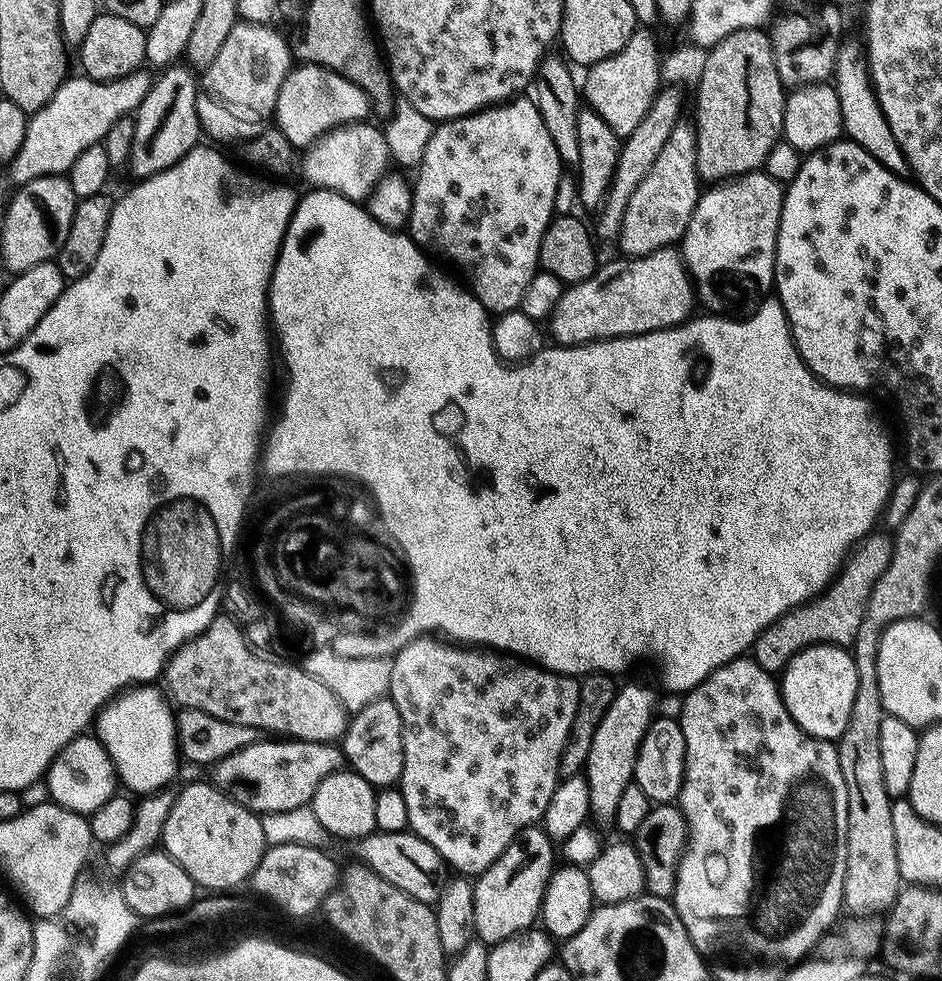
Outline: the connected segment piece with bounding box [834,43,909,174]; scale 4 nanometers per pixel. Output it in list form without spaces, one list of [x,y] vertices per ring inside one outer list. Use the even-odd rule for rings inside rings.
[[[845,43],[841,47],[836,59],[834,73],[834,87],[840,99],[842,110],[842,132],[847,139],[852,140],[862,150],[866,150],[879,164],[889,168],[891,172],[904,174],[909,171],[907,160],[904,159],[904,151],[898,146],[890,126],[881,114],[880,104],[875,98],[872,81],[866,69],[866,60],[862,55],[862,48],[856,44]]]

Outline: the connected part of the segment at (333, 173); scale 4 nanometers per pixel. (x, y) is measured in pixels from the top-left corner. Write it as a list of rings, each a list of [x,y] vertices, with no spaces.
[[[369,121],[344,124],[327,132],[309,145],[303,156],[302,174],[311,187],[330,189],[357,202],[365,201],[375,191],[392,164],[385,131]]]

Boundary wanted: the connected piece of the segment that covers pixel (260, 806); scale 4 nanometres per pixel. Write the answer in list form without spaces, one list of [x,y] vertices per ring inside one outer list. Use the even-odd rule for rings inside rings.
[[[261,738],[257,744],[246,746],[246,750],[238,750],[238,754],[230,754],[217,764],[211,765],[211,783],[228,793],[233,800],[245,804],[257,814],[269,812],[289,812],[309,807],[314,798],[314,790],[322,782],[322,778],[330,778],[330,774],[341,771],[345,767],[344,751],[339,743],[323,744],[309,740],[293,740],[291,738]]]

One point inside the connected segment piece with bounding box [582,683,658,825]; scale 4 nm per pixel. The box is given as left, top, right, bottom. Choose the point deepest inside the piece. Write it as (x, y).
(609, 768)

